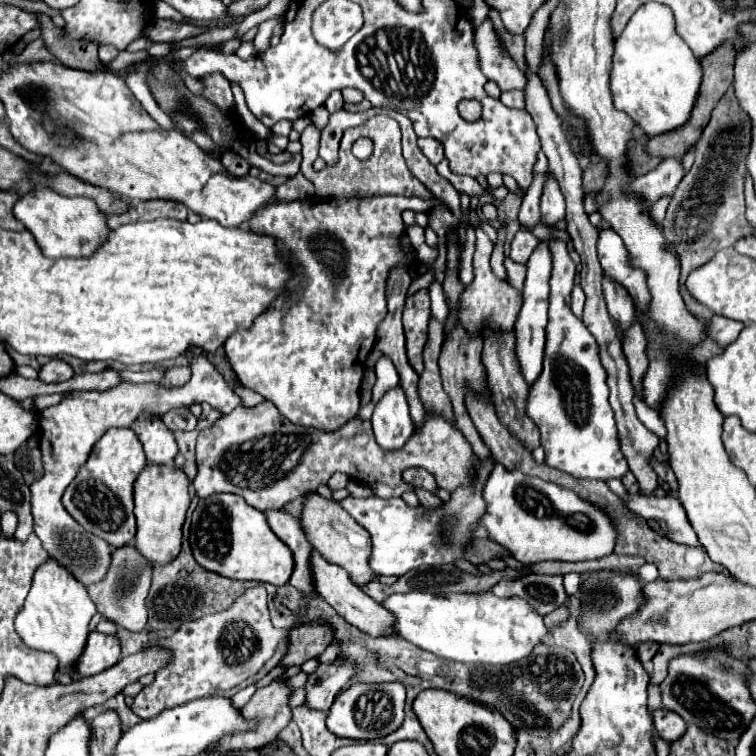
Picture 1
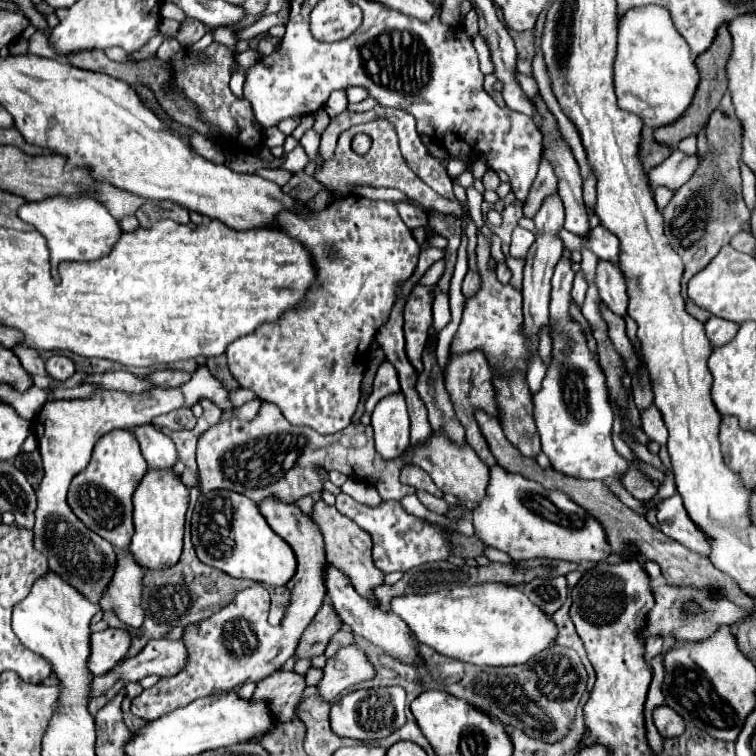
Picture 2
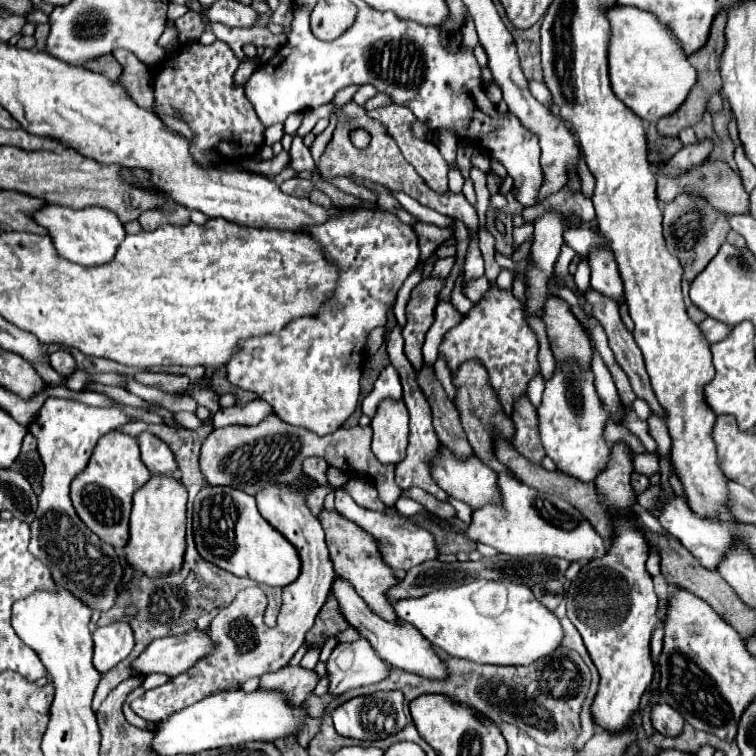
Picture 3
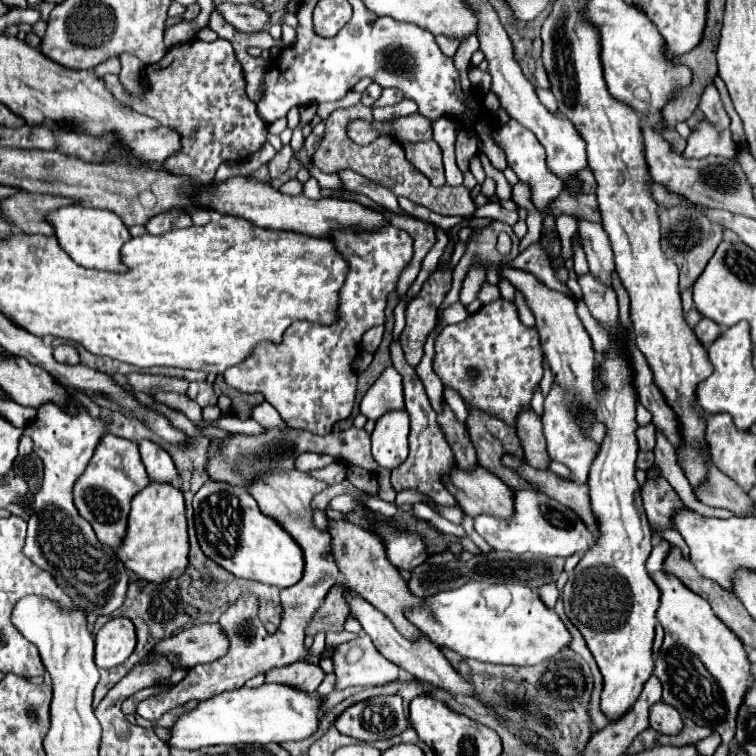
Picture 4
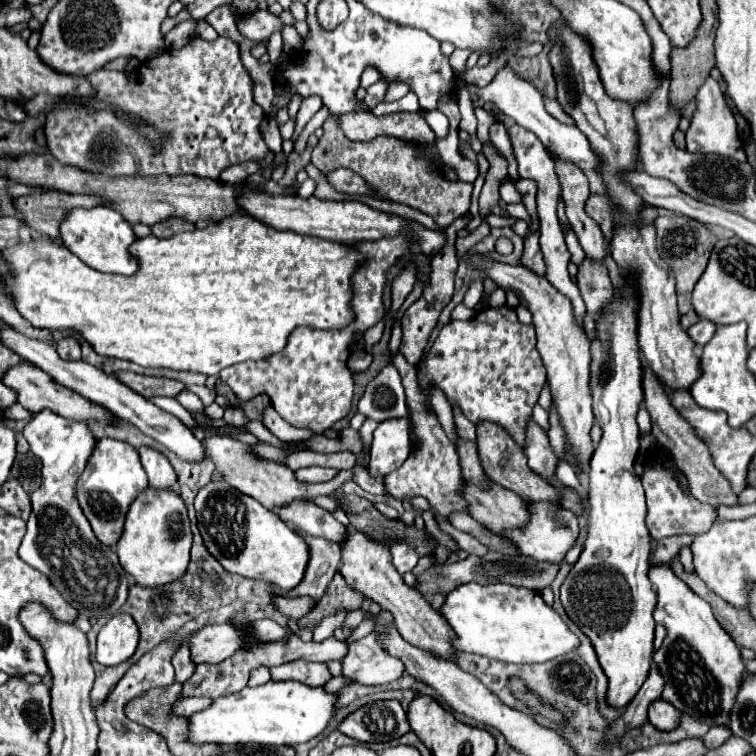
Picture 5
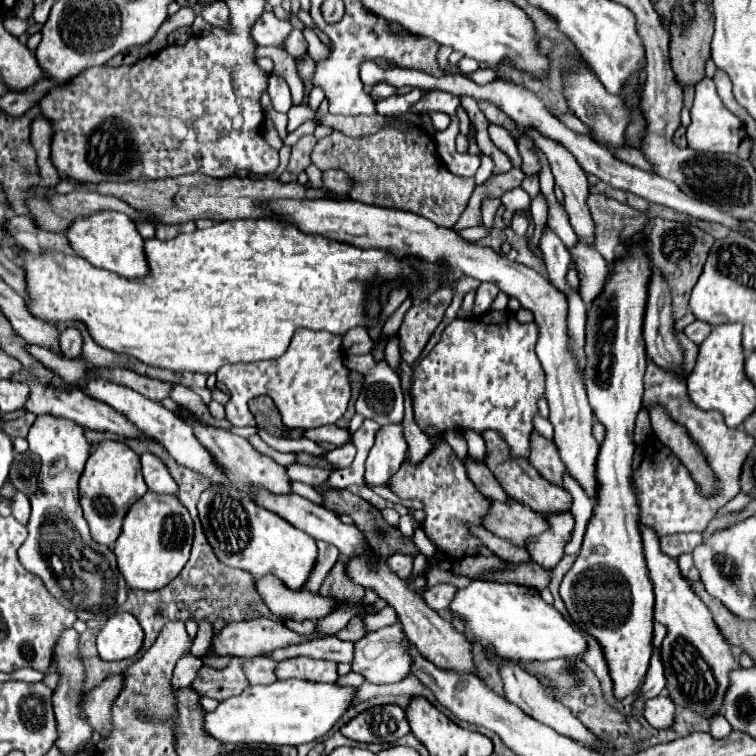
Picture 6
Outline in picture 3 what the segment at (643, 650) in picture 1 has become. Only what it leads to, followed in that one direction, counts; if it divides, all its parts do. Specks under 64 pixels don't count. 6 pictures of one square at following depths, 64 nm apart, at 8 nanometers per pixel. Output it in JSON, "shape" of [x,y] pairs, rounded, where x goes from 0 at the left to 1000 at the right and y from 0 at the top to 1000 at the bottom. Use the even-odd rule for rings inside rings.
{"shape":[[[870,828],[870,831],[865,833],[865,839],[862,839],[862,847],[860,847],[860,865],[862,865],[862,873],[868,873],[870,865],[876,862],[876,844],[878,844],[878,839],[876,839],[876,831]]]}

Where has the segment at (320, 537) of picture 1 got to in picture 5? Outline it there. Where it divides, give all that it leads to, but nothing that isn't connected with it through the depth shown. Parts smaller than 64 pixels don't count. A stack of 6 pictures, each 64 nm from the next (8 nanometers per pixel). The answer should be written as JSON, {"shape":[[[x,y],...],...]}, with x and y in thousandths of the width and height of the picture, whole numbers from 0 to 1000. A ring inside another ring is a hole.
{"shape":[[[460,696],[458,712],[455,717],[450,717],[450,725],[452,725],[450,759],[455,762],[460,775],[471,778],[481,791],[497,796],[505,807],[516,810],[521,817],[524,833],[532,839],[537,849],[569,862],[577,862],[577,868],[585,868],[590,873],[598,873],[595,868],[601,862],[595,852],[595,847],[601,844],[598,831],[593,828],[593,823],[587,823],[582,812],[577,812],[577,807],[563,796],[563,791],[550,783],[550,778],[542,778],[532,767],[526,754],[519,749],[516,728],[511,722],[503,722],[503,717],[492,717],[492,712],[487,712],[484,706],[476,706],[476,701],[466,696]]]}

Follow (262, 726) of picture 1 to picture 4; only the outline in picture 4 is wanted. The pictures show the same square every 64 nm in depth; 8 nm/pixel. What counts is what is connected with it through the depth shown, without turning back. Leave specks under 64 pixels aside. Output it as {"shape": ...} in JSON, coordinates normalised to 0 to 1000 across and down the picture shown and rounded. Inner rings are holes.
{"shape":[[[389,876],[386,881],[362,884],[352,892],[352,902],[397,907],[397,913],[407,913],[407,918],[415,918],[426,899],[429,899],[429,889],[423,886],[423,881],[413,881],[405,876]]]}

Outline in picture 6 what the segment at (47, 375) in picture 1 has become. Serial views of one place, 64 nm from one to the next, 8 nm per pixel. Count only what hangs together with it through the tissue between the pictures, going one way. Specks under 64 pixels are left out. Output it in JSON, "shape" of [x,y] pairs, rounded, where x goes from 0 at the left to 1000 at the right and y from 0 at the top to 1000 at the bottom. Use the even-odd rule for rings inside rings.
{"shape":[[[90,434],[79,442],[79,466],[85,474],[103,474],[108,466],[108,444],[101,434]]]}

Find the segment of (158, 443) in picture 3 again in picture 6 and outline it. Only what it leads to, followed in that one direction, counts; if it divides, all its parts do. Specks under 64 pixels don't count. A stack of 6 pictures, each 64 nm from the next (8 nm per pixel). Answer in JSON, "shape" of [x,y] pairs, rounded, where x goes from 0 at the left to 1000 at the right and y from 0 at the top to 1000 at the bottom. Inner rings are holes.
{"shape":[[[190,598],[185,606],[188,606],[188,627],[190,627],[196,646],[206,653],[228,653],[230,656],[235,651],[235,640],[225,630],[222,619],[217,619],[217,611],[198,598]]]}

